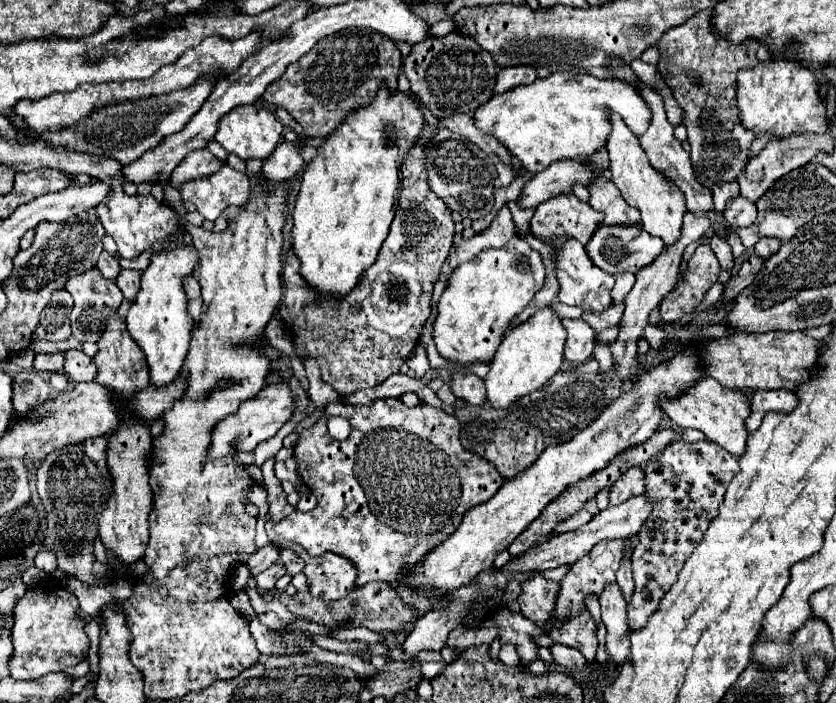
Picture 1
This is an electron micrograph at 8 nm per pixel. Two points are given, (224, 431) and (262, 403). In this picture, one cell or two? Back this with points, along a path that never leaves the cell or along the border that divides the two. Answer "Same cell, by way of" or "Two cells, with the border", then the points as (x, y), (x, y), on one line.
Same cell, by way of (259, 421)

